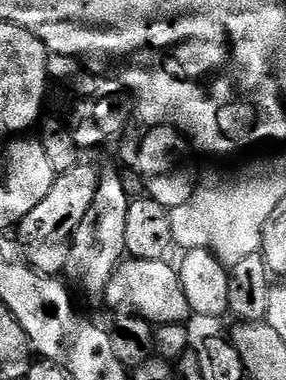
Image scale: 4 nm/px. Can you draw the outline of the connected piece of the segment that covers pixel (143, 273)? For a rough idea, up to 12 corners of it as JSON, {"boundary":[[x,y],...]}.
{"boundary":[[127,258],[104,303],[151,325],[186,323],[184,285],[166,259]]}

